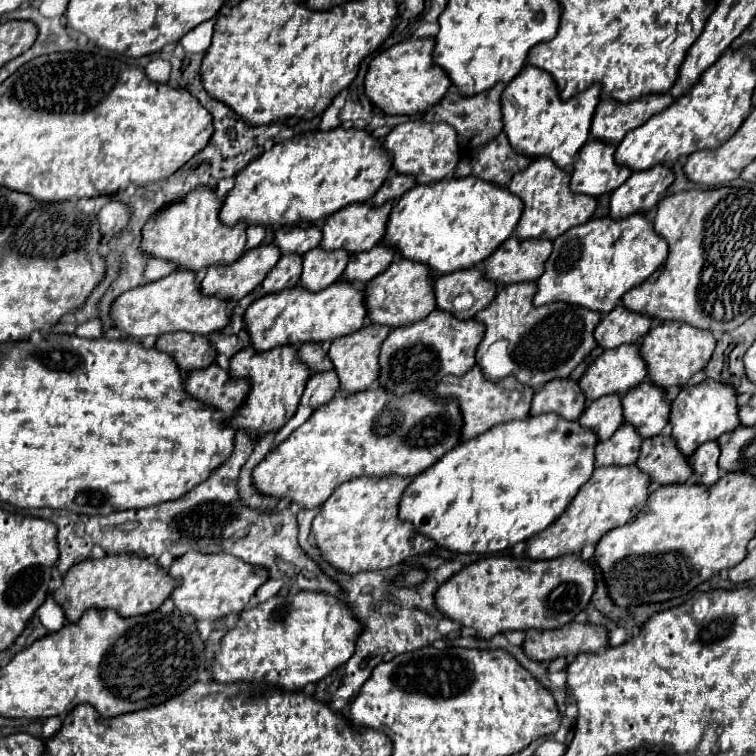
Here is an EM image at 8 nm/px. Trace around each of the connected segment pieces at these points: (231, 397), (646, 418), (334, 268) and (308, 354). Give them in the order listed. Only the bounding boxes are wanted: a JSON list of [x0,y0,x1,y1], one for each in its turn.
[[183,363,249,419],[623,381,669,437],[299,249,347,293],[297,343,333,373]]

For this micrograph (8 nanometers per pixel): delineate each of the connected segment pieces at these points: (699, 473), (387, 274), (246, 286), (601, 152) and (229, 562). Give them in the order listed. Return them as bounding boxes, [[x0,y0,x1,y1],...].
[[691,441,719,485],[365,259,435,329],[201,245,281,303],[571,139,629,197],[167,551,267,621]]

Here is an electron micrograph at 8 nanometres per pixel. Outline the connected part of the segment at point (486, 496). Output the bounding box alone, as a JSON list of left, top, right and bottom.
[399,413,597,555]

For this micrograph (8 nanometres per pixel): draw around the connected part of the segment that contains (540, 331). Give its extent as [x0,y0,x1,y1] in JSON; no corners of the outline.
[473,283,601,391]

